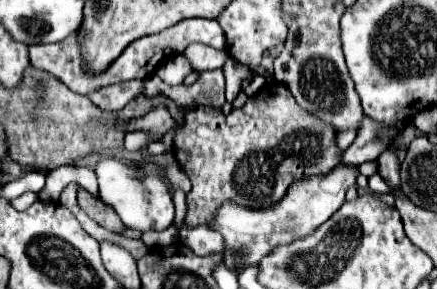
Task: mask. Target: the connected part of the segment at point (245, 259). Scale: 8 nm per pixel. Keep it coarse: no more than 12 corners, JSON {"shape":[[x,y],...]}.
{"shape":[[359,169],[293,183],[271,209],[225,203],[211,229],[235,273],[309,235],[345,203]]}

